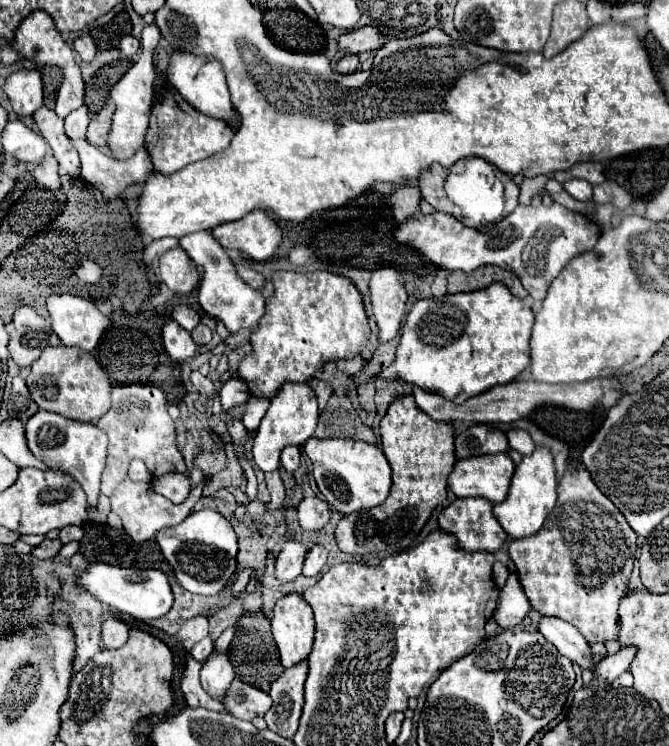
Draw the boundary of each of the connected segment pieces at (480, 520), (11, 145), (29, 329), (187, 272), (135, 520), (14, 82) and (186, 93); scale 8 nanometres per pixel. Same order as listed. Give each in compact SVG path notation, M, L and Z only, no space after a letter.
M466 497L466 499L456 499L456 501L452 501L452 503L440 513L440 517L438 517L438 529L444 531L444 533L450 533L450 535L456 539L458 547L460 547L462 551L470 551L470 553L474 553L474 551L496 553L498 549L504 547L504 543L506 543L506 539L508 539L506 531L502 531L500 523L498 523L498 521L494 519L494 515L492 515L492 505L490 505L486 499L482 499L482 497L478 497L478 499Z
M10 121L6 125L2 133L2 145L4 145L4 151L16 157L18 161L38 163L48 153L48 145L42 139L42 135L26 127L22 121Z
M20 307L14 315L14 331L10 335L8 351L18 367L28 367L44 347L60 345L62 341L54 335L50 327L50 319L40 317L30 307Z
M174 247L160 257L160 275L168 289L180 295L190 295L200 281L196 263L180 247Z
M128 477L118 485L118 489L114 491L114 495L110 497L112 501L112 511L122 519L122 525L124 525L124 531L136 541L136 543L144 543L148 539L154 537L154 533L162 527L170 527L170 525L178 525L182 523L188 513L192 511L195 503L202 496L202 489L207 482L207 478L204 478L199 485L193 489L186 501L180 503L180 505L174 505L172 501L168 501L164 495L158 495L150 483L146 481L130 481Z
M22 69L8 75L4 83L4 93L8 95L12 109L28 117L42 107L42 77L38 69Z
M174 51L170 55L170 67L166 69L166 75L168 75L170 83L178 89L178 93L200 113L210 115L214 119L222 119L226 123L232 123L238 117L232 107L232 101L230 101L230 91L226 85L222 65L218 61L208 59L208 57L196 57L192 53L184 53L184 51Z

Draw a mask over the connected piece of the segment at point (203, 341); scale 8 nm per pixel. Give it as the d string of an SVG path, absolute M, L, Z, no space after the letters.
M199 323L191 332L191 336L197 345L207 345L213 337L213 332L206 325Z

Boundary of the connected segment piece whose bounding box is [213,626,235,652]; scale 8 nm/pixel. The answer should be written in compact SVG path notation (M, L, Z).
M234 626L232 628L225 630L219 638L214 642L214 651L221 652L227 650L234 638Z

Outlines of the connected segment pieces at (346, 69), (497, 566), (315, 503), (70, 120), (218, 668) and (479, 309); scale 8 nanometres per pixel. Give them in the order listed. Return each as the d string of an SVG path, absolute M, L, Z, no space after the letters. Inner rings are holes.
M344 55L334 63L340 73L354 73L358 69L358 55Z
M495 562L492 569L493 579L499 588L505 585L506 579L509 575L508 568L501 562Z
M304 497L296 509L298 509L298 521L306 531L322 529L330 519L328 503L318 497Z
M80 107L80 109L72 111L66 117L66 135L74 137L74 139L82 139L84 133L86 133L88 121L90 121L90 117L88 117L88 109L86 107Z
M212 653L206 659L206 663L202 665L200 683L202 683L204 691L222 703L226 699L226 691L228 691L232 679L234 679L234 669L230 665L228 653L220 653L220 655Z
M502 283L470 293L418 301L402 327L394 363L380 375L398 377L454 403L464 403L468 397L494 385L510 383L528 367L532 325L532 309Z

